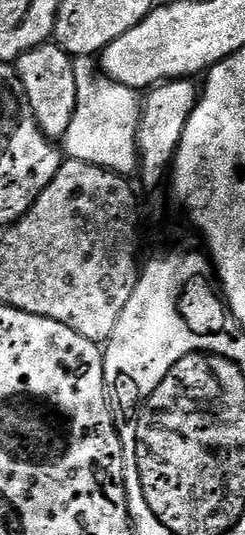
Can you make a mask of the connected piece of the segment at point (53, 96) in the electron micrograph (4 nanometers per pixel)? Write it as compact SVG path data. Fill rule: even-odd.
M47 42L19 56L16 71L40 130L49 140L61 141L68 134L68 126L72 126L72 114L76 114L74 60L59 44Z

